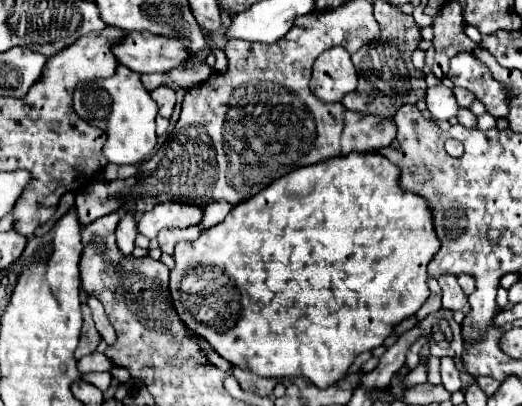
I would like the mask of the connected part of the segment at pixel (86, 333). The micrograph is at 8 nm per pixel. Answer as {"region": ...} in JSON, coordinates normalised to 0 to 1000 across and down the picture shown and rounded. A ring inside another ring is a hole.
{"region":[[[159,746],[155,761],[159,761],[159,820],[155,820],[151,855],[144,865],[144,884],[155,884],[159,874],[182,865],[190,855],[190,845],[197,840],[193,825],[186,820],[186,810],[182,810],[182,796],[178,796],[178,781],[174,781],[174,766],[170,766],[167,746]]]}

